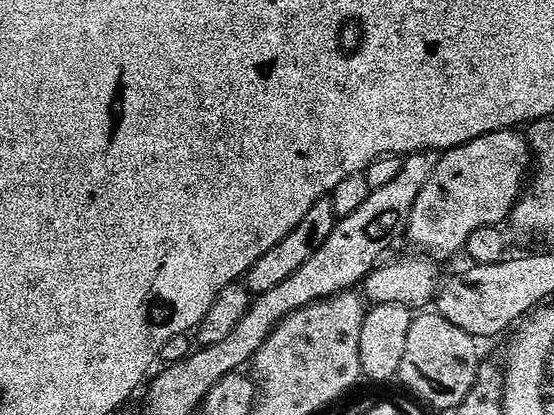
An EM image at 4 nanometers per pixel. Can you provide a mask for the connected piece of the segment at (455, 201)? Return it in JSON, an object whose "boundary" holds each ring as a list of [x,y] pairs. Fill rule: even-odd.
{"boundary":[[[500,129],[497,133],[487,133],[470,143],[460,145],[456,149],[447,150],[436,165],[434,175],[430,175],[430,183],[422,187],[418,195],[418,203],[414,203],[414,211],[408,220],[407,240],[417,245],[421,254],[433,259],[452,257],[467,246],[470,235],[482,227],[503,226],[512,216],[517,201],[520,200],[522,186],[530,173],[534,158],[528,144],[527,136],[511,129]]]}

